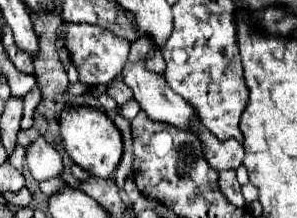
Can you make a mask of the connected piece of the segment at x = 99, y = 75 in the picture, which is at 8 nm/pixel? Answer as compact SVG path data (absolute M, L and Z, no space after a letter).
M69 24L65 32L65 48L69 50L69 60L77 68L79 80L91 86L109 84L119 72L123 72L129 56L129 40L121 40L107 28L97 28L97 24Z

